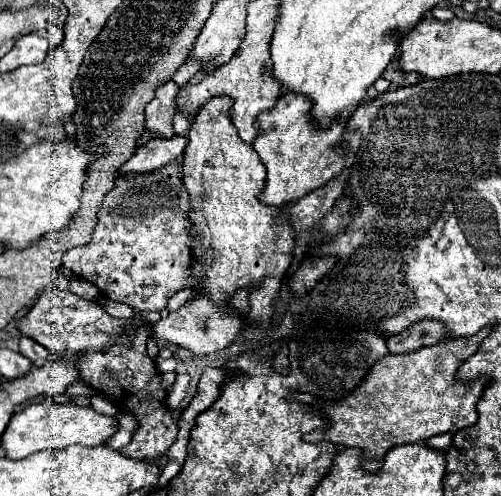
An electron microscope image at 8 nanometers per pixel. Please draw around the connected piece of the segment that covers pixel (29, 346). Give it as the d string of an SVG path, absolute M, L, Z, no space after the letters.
M30 337L20 339L20 353L26 355L26 359L30 359L32 363L40 363L40 361L48 359L48 349L44 349L40 343L32 341Z

